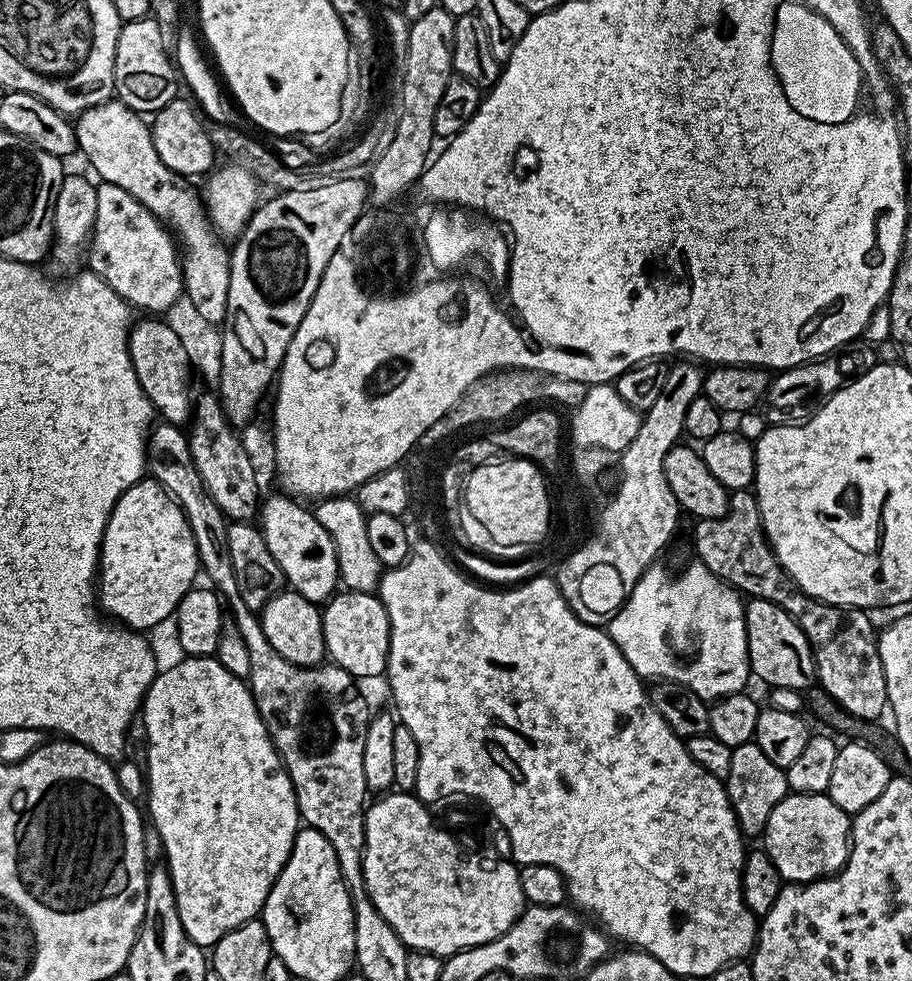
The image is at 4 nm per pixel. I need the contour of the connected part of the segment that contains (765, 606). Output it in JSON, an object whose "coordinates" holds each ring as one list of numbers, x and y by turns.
{"coordinates":[[752,598,745,603,744,621,748,635,748,667,764,686,798,688,807,690,816,680,816,663,812,647,796,619,785,608,774,602]]}

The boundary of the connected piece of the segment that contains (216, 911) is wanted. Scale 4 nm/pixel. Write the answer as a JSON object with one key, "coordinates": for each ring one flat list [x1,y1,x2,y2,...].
{"coordinates":[[184,656,177,664,170,665,165,672,163,669,144,695,142,720,143,716,144,736,148,739,148,764,146,763,148,812,146,808,146,816,150,824,150,819,152,819,152,824,160,835,160,844,164,847,164,856,168,859,166,867,174,886,174,898,178,902,178,918,182,918,182,926,189,938,200,948,208,950,230,930,242,926,247,920,257,919,263,913,266,898,282,866,286,866,290,858,290,850,294,846,296,833,302,827,294,786,258,714,258,706,252,697,251,687,234,674,230,674,230,670,226,670,226,666,218,663,215,656]]}

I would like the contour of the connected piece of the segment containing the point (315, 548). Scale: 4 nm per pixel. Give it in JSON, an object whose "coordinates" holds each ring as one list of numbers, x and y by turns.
{"coordinates":[[279,494,263,501,258,513,258,524,266,538,266,546,270,546,270,554,274,554,274,562,282,570,287,587,293,592,302,594,317,606,332,599,340,584,338,558,334,554,334,542,326,530,322,530,322,522,316,520,315,511,303,508,291,495]]}

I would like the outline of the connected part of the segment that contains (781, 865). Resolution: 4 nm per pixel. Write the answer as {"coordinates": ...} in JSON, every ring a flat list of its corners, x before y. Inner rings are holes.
{"coordinates":[[792,792,784,796,774,810,770,810,770,818,762,833,763,851,767,852,770,862,778,870,781,881,790,884,808,884,812,880,823,880,839,872,841,866,848,861,848,850,852,843,852,822,849,813,842,811,825,793,802,794]]}

